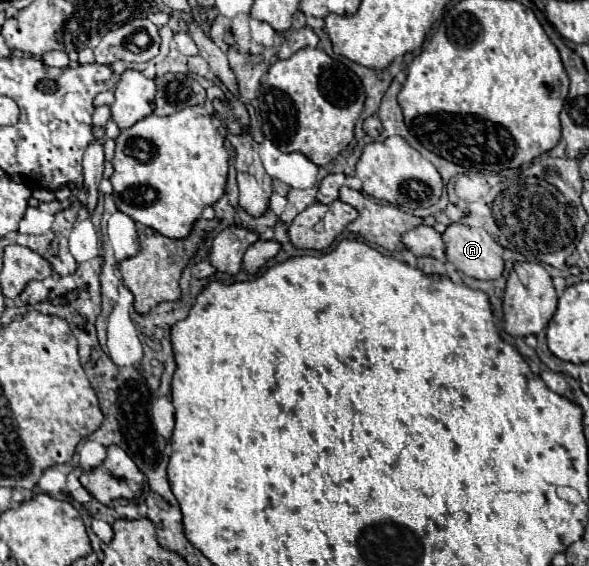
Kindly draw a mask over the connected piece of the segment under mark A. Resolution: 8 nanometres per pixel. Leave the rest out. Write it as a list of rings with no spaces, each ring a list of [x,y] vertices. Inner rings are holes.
[[[451,223],[443,241],[447,245],[447,259],[465,275],[473,279],[499,279],[503,273],[503,247],[485,231]]]

